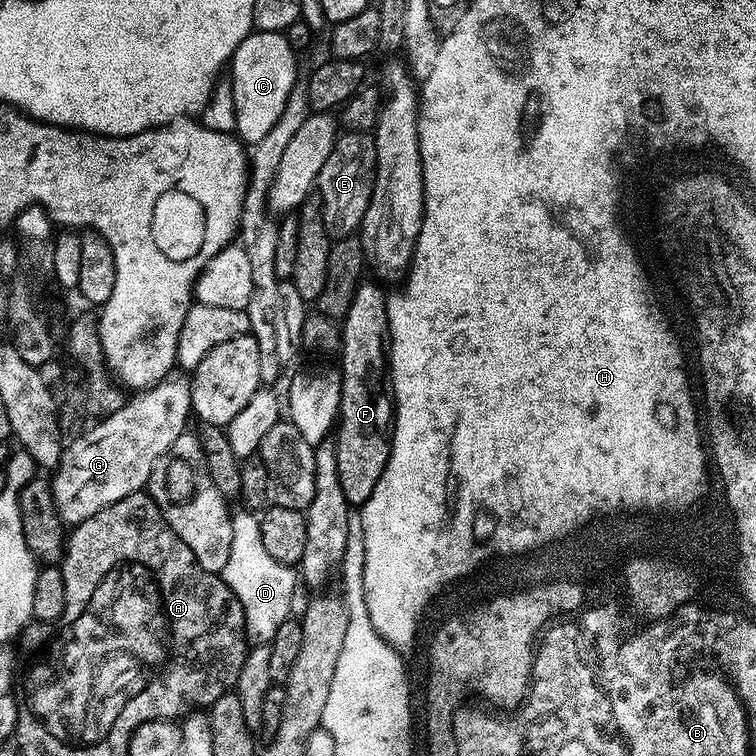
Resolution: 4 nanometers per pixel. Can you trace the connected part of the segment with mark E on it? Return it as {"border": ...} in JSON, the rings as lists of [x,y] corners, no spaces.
{"border":[[[345,131],[337,135],[334,150],[330,150],[330,158],[326,158],[326,166],[316,179],[316,188],[320,198],[320,213],[329,236],[339,238],[353,235],[359,229],[362,218],[366,214],[366,206],[370,206],[370,194],[374,190],[376,177],[376,138],[372,132]]]}

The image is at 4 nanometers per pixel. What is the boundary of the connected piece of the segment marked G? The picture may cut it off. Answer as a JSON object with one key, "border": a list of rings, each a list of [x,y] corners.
{"border":[[[169,374],[160,380],[153,386],[153,388],[145,388],[139,394],[127,401],[127,404],[122,406],[120,410],[116,413],[112,413],[104,419],[97,419],[92,425],[93,428],[88,428],[84,433],[81,434],[77,440],[67,441],[66,447],[60,453],[60,464],[54,469],[54,475],[56,477],[51,477],[50,487],[52,490],[52,497],[56,503],[56,511],[60,513],[60,519],[64,521],[65,525],[75,526],[81,524],[82,521],[90,519],[94,514],[98,514],[98,510],[102,510],[106,506],[110,506],[114,502],[118,502],[122,498],[126,498],[131,492],[141,491],[147,485],[148,479],[151,478],[153,472],[155,472],[157,465],[161,463],[164,459],[163,456],[173,451],[175,442],[179,436],[185,434],[188,428],[188,416],[193,415],[192,410],[192,382],[187,375],[176,376],[177,374]]]}

